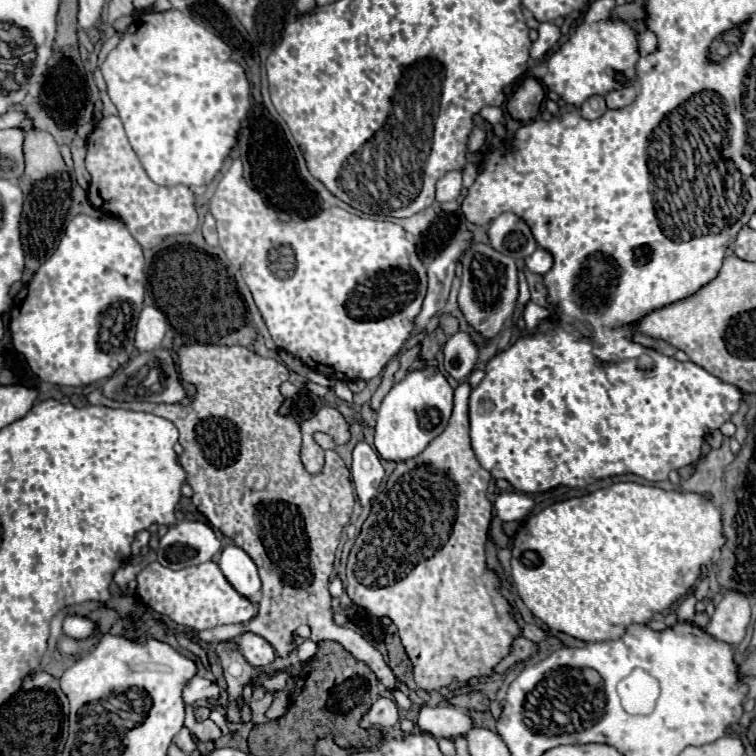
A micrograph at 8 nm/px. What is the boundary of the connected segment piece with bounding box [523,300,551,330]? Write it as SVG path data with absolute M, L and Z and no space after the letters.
M531 300L525 304L525 308L523 308L523 320L525 320L525 326L527 326L527 330L533 330L541 320L545 320L545 318L549 318L551 316L551 312L547 310L547 308L541 308L541 306L537 306L537 304L533 304Z

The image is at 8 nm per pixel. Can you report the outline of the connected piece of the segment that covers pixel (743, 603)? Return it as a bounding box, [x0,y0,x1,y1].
[707,592,749,648]

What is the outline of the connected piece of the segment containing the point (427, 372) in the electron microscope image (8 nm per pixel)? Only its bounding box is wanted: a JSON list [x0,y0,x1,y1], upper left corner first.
[375,366,453,460]

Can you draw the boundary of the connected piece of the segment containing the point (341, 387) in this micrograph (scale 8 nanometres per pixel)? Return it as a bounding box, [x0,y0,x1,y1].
[333,380,353,404]

